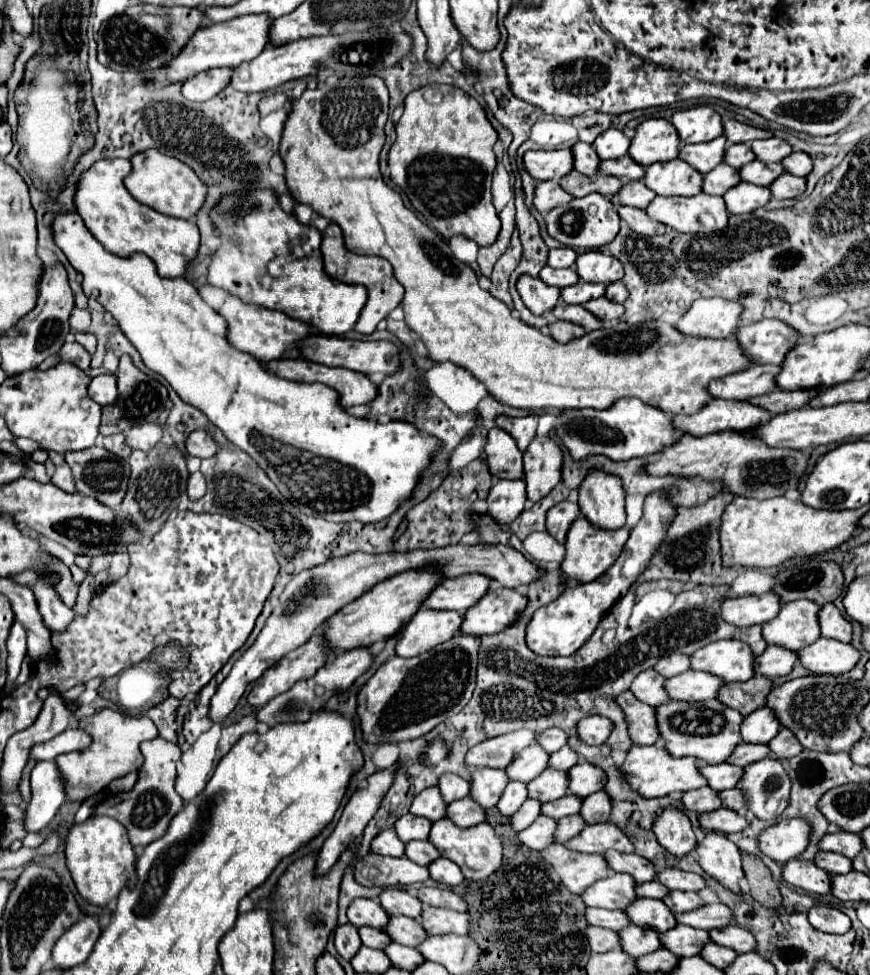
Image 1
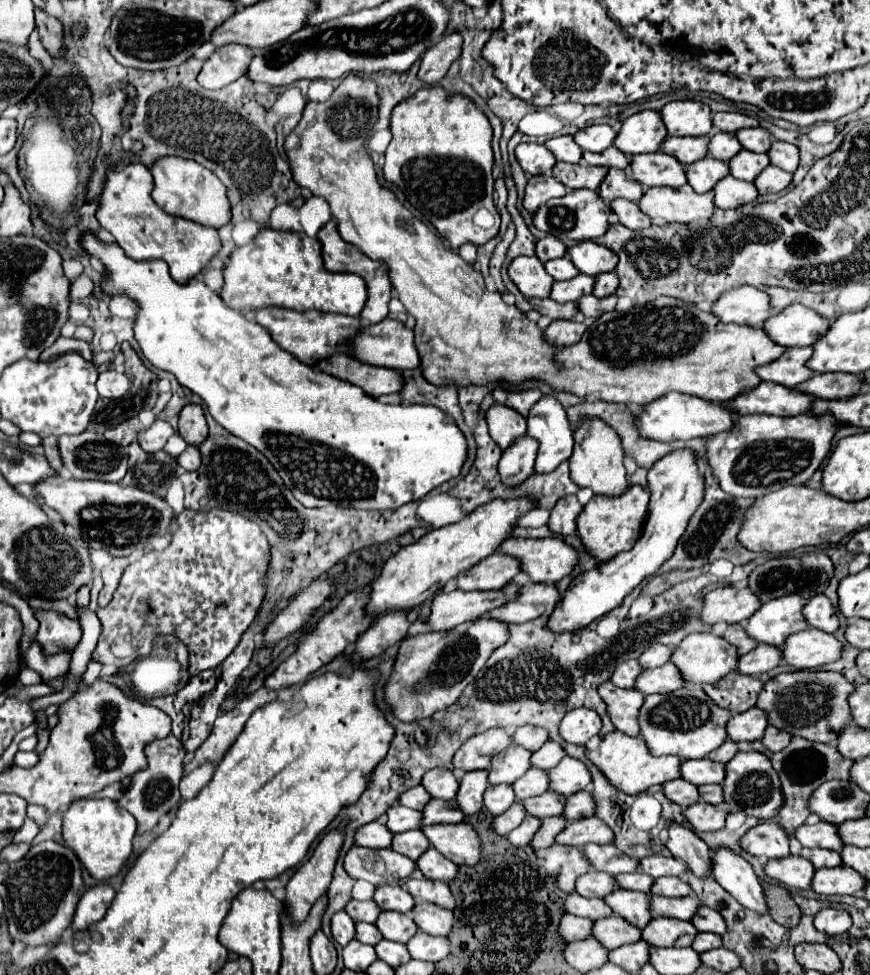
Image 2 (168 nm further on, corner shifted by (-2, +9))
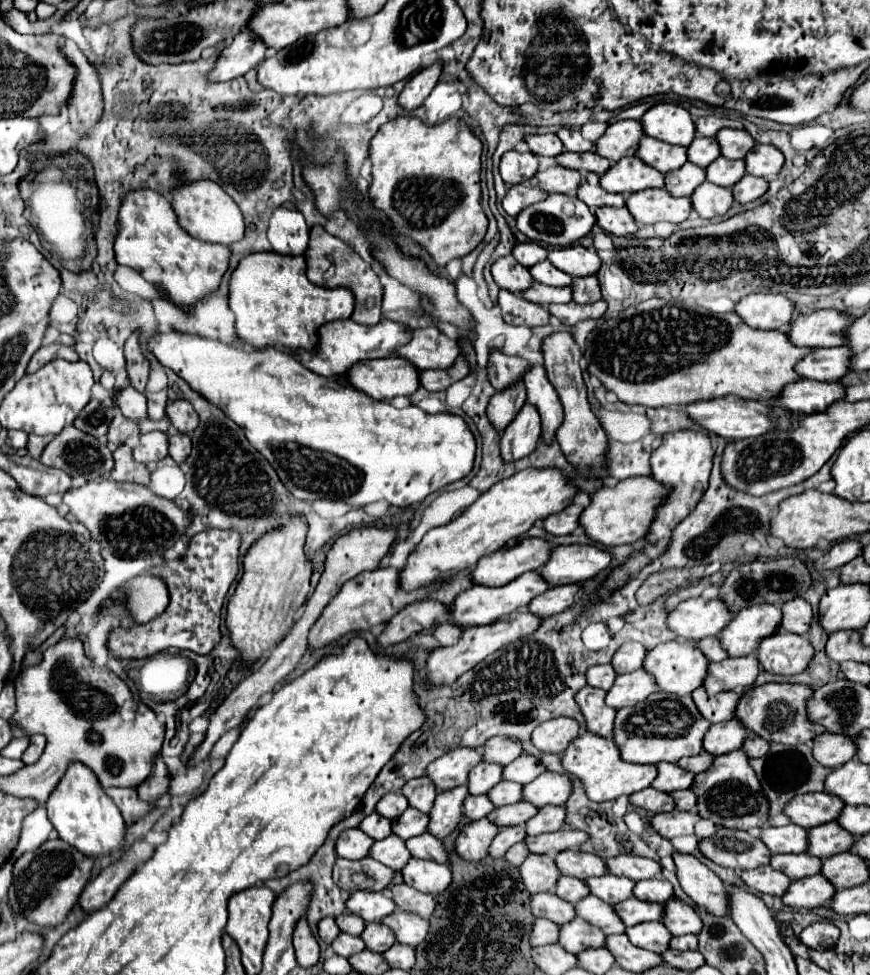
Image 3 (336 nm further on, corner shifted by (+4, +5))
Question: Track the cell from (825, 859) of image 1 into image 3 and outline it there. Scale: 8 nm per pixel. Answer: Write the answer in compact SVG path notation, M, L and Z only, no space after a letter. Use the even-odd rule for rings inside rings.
M806 852L804 854L778 854L770 858L770 866L786 874L790 880L800 880L800 878L818 874L820 862L822 862L820 858L810 858Z

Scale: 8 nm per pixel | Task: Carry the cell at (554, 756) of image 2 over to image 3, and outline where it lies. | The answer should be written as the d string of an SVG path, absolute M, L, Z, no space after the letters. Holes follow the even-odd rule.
M522 754L520 758L516 758L514 762L510 762L504 768L502 778L510 780L510 782L516 782L516 784L528 784L534 778L538 778L542 772L544 770L542 770L542 766L538 766L538 760L534 756Z

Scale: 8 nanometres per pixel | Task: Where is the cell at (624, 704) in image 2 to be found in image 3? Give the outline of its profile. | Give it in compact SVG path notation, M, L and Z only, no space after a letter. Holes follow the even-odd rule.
M582 688L574 700L576 704L580 706L582 710L582 716L586 720L586 730L592 732L592 734L598 734L598 736L604 736L604 738L610 738L610 730L614 726L614 714L616 714L616 708L610 708L604 704L604 696L606 692L604 690L598 690L598 688Z

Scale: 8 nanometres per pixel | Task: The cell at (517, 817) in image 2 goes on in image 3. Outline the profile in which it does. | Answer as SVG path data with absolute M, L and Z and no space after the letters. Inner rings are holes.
M488 818L476 820L476 822L468 822L456 842L454 842L454 850L460 858L464 858L466 862L480 862L488 856L488 846L494 840L494 834L498 834L500 828L492 826L492 822Z

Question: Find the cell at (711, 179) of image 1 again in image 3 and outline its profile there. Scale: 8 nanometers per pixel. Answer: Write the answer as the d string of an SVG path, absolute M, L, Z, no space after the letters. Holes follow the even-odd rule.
M686 162L678 170L666 172L664 178L666 178L666 186L664 188L672 196L678 198L678 196L690 196L706 180L706 174L704 174L704 168L692 166L690 162Z

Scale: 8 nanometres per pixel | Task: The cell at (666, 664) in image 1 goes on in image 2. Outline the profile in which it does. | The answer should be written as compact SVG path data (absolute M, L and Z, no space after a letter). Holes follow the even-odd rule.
M652 644L642 656L640 656L640 666L644 668L658 668L664 666L666 662L670 662L672 658L672 648L664 646L664 644Z

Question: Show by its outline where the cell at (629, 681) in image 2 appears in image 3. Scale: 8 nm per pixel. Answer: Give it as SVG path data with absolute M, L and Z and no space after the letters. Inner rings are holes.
M596 664L586 670L586 682L588 682L588 686L594 686L594 688L610 690L614 678L616 678L616 674L610 664Z

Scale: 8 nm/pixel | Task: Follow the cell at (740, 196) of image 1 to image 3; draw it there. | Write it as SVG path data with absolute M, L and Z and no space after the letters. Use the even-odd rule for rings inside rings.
M702 182L690 196L692 208L700 218L724 216L728 208L734 204L730 188L720 188L710 182Z

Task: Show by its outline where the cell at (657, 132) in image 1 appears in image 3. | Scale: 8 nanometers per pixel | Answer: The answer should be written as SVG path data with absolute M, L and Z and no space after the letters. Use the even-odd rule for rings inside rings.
M638 120L614 122L596 140L596 154L608 158L610 162L618 162L624 156L634 156L642 136L644 134Z

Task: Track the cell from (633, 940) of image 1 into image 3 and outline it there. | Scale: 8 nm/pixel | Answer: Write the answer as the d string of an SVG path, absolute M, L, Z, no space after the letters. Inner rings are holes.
M574 918L560 926L558 930L558 944L572 954L578 954L588 948L600 948L602 938L606 938L600 930L594 930L594 926L586 926L580 918Z

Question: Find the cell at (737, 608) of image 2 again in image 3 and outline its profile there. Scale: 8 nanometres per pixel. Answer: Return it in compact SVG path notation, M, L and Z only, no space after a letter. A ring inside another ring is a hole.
M690 598L680 602L666 620L666 626L684 640L700 640L706 636L718 636L722 626L730 622L732 614L722 606L718 598Z

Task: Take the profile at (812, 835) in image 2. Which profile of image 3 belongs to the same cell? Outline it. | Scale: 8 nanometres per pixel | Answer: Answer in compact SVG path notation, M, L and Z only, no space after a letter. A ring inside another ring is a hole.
M794 824L782 828L766 826L760 834L760 840L772 854L788 854L788 852L800 854L806 850L806 834L808 830L802 830L800 826Z

